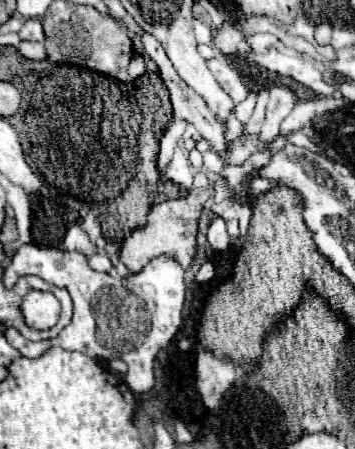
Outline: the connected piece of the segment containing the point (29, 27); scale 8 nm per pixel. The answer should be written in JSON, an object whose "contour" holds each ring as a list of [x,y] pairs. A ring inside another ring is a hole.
{"contour":[[[29,18],[25,20],[23,28],[19,30],[19,38],[21,40],[35,40],[35,42],[45,42],[45,34],[43,34],[43,26],[39,18]]]}

